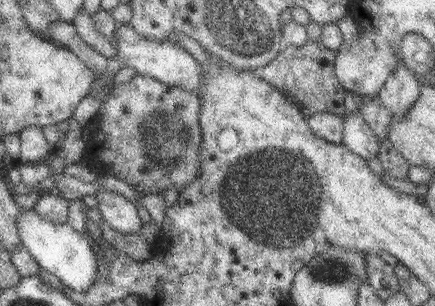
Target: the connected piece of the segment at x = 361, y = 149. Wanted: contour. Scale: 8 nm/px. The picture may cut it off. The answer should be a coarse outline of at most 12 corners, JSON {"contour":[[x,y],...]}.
{"contour":[[356,109],[344,120],[343,144],[362,159],[379,155],[379,141]]}

